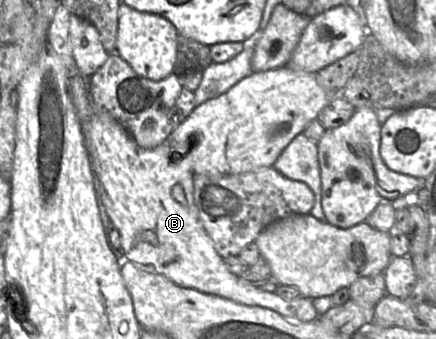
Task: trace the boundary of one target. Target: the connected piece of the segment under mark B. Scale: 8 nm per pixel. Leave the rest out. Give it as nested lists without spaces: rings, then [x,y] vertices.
[[[93,107],[88,123],[84,126],[84,142],[90,157],[92,169],[97,179],[101,200],[105,210],[121,236],[121,250],[125,259],[136,265],[152,267],[154,271],[178,286],[195,289],[203,293],[220,296],[247,306],[271,309],[285,318],[300,323],[318,319],[318,313],[309,298],[300,296],[285,300],[275,293],[263,291],[229,271],[214,244],[206,233],[194,202],[194,174],[189,164],[185,164],[185,154],[178,157],[166,141],[145,149],[136,144],[127,131],[110,115]]]

